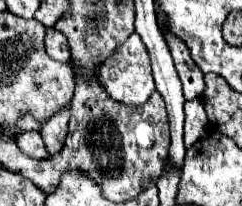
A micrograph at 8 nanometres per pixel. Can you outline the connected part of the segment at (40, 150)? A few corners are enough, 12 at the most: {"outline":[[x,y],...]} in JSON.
{"outline":[[24,133],[16,145],[32,159],[48,159],[50,153],[40,133]]}

